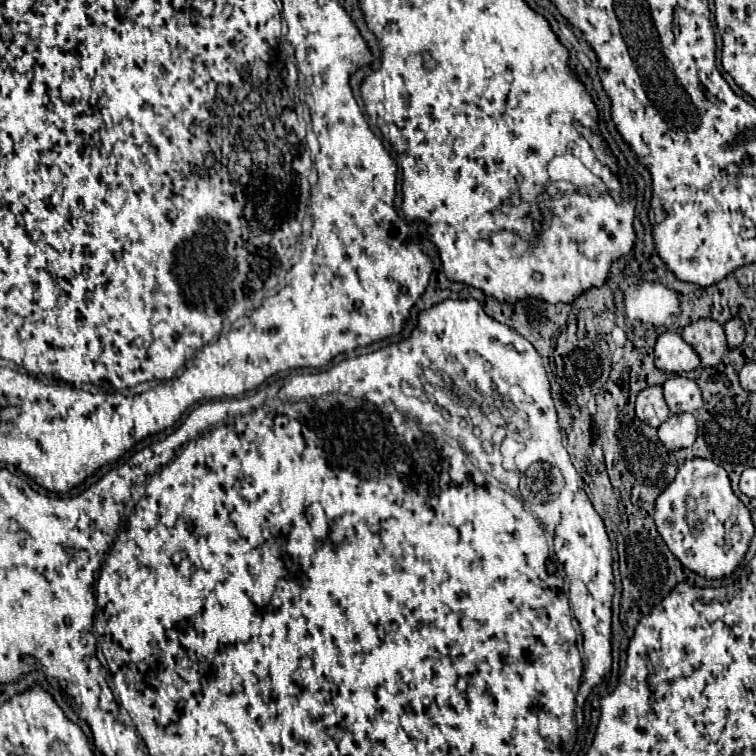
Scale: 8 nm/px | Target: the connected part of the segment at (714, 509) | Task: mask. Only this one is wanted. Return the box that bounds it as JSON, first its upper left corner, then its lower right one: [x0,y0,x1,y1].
[654,459,754,579]

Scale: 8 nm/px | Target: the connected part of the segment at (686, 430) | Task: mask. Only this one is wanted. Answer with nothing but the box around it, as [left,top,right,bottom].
[658,413,696,449]

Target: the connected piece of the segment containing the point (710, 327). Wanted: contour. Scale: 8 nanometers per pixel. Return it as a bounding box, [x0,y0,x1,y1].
[682,319,728,367]

